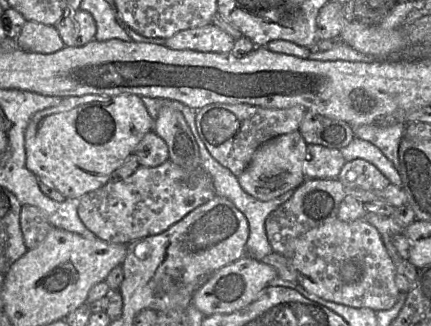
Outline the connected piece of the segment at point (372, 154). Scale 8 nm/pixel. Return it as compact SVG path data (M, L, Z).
M354 137L345 147L340 149L346 162L354 159L364 159L373 164L390 181L391 184L402 187L399 171L393 163L372 143Z

